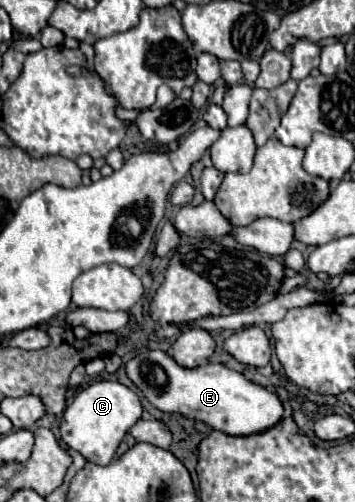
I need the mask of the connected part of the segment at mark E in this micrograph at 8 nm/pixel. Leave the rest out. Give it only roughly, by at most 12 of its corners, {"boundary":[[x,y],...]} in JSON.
{"boundary":[[163,351],[125,369],[159,411],[227,435],[277,425],[273,391],[225,365],[185,369]]}

